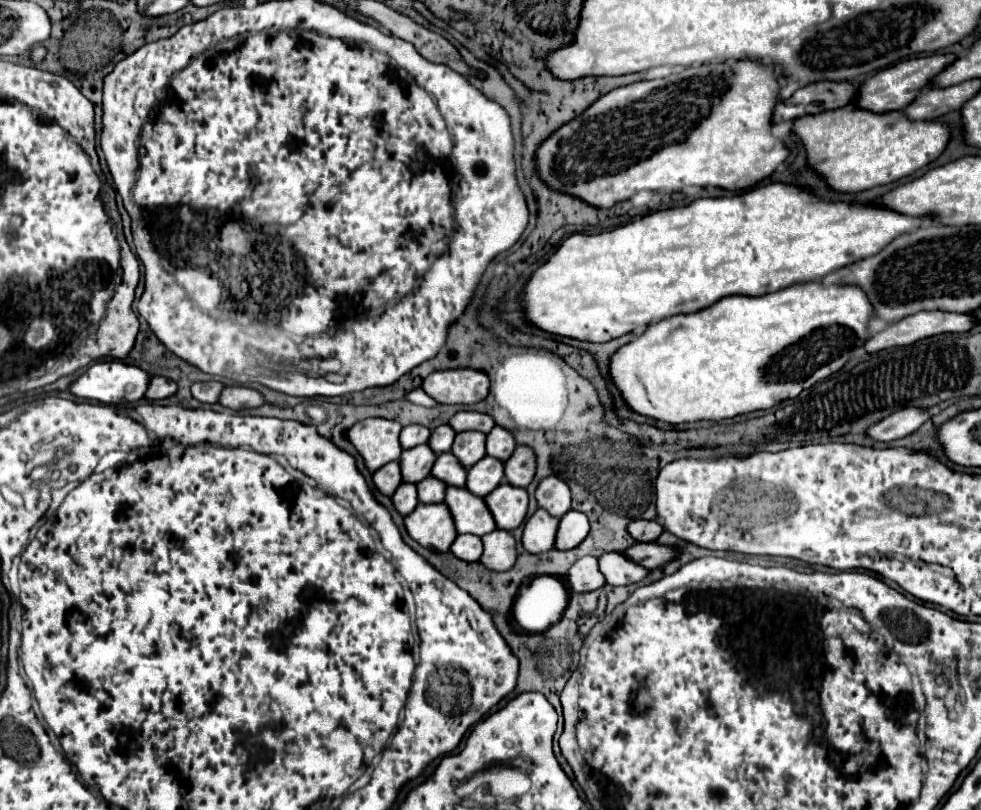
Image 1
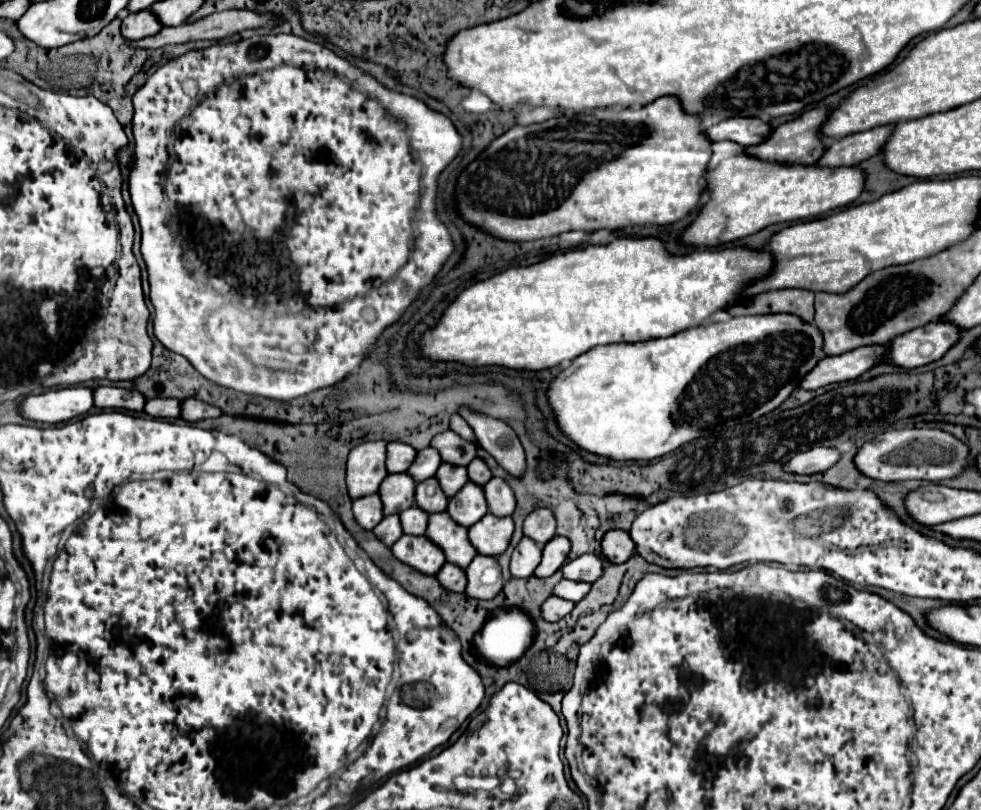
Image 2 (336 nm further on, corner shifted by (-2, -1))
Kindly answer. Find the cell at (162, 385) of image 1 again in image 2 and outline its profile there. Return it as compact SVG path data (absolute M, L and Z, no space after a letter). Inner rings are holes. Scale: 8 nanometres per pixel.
M102 386L94 390L94 406L98 408L142 410L144 404L146 404L146 398L138 390L128 390L118 386Z

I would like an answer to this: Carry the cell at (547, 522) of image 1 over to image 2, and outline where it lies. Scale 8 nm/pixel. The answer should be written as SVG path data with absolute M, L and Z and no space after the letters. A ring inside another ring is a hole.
M524 536L516 546L516 550L512 552L512 562L510 562L512 576L530 578L536 566L540 564L540 556L542 556L542 546L534 540L528 540L528 536Z

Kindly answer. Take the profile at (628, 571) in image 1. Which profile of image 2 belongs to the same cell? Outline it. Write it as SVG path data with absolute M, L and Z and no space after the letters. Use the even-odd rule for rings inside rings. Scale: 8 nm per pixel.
M562 580L560 584L556 584L554 592L556 596L560 598L566 598L566 600L572 600L572 602L580 602L588 592L590 592L592 584L584 584L584 582L574 582L574 580Z

